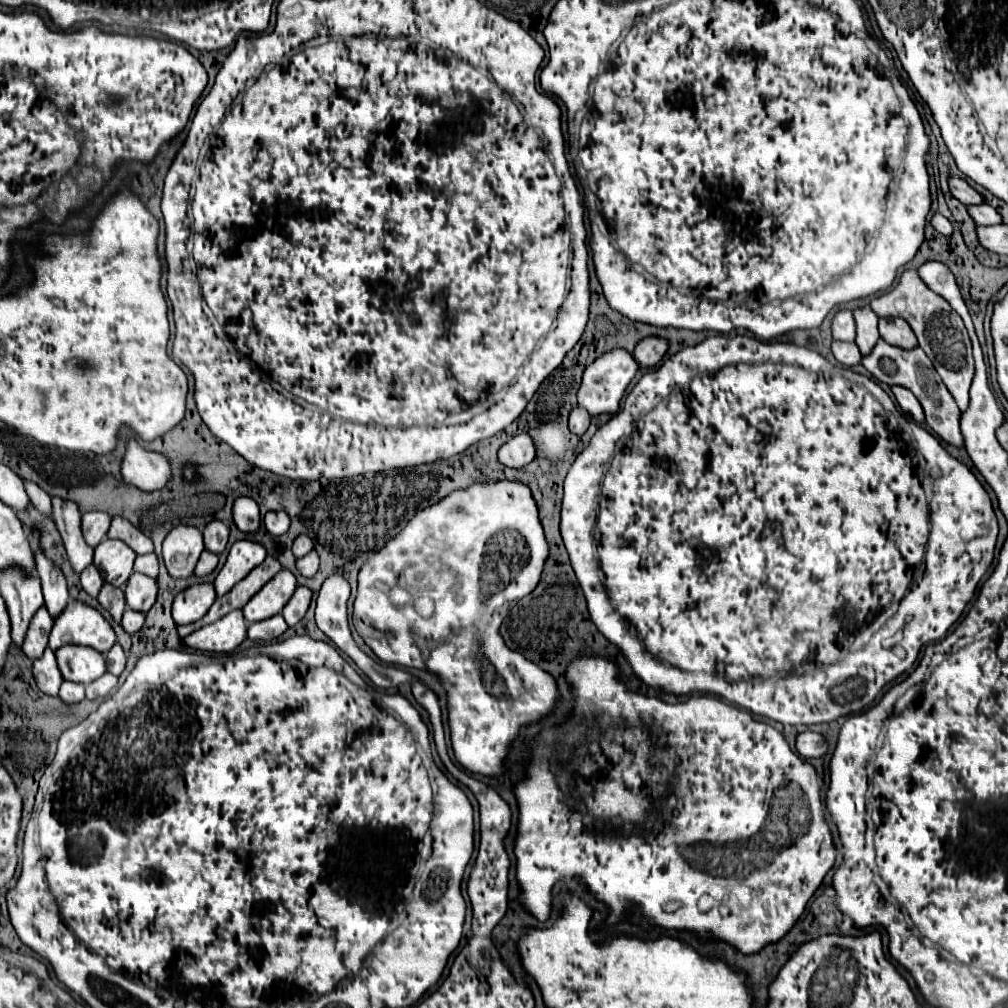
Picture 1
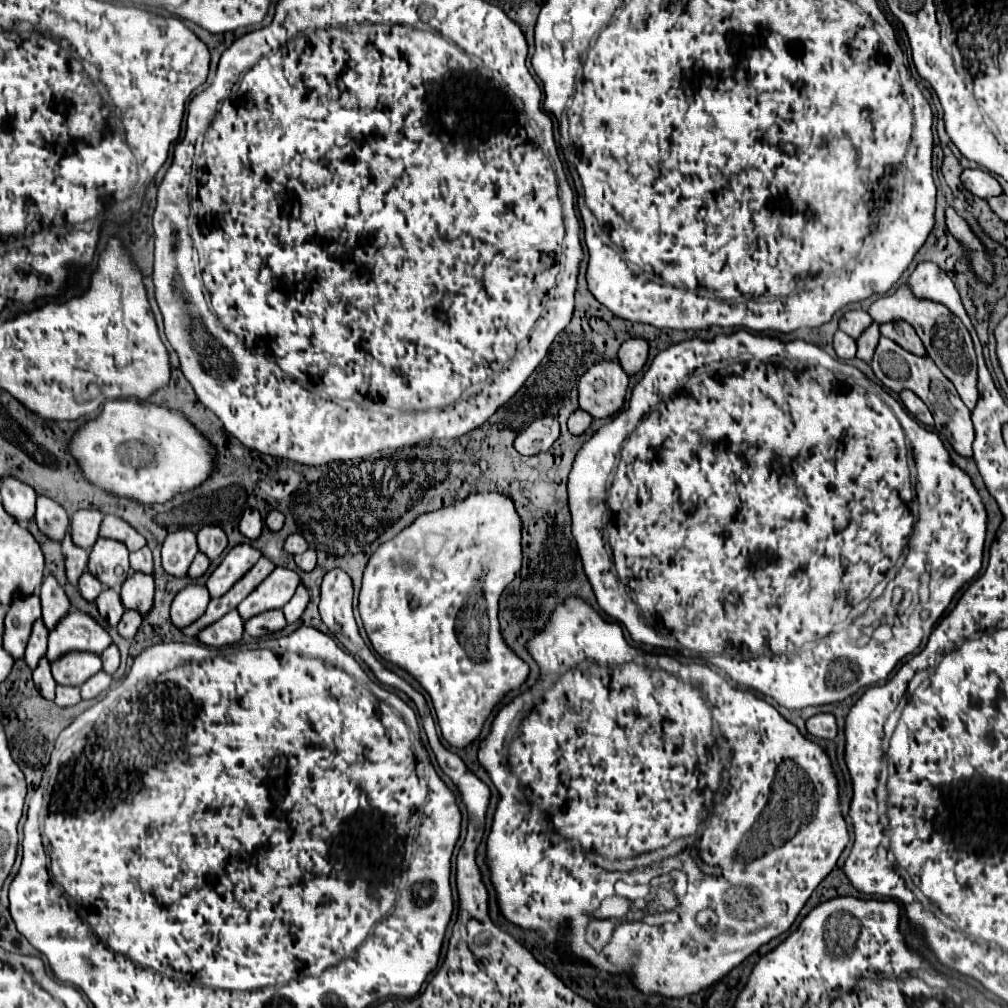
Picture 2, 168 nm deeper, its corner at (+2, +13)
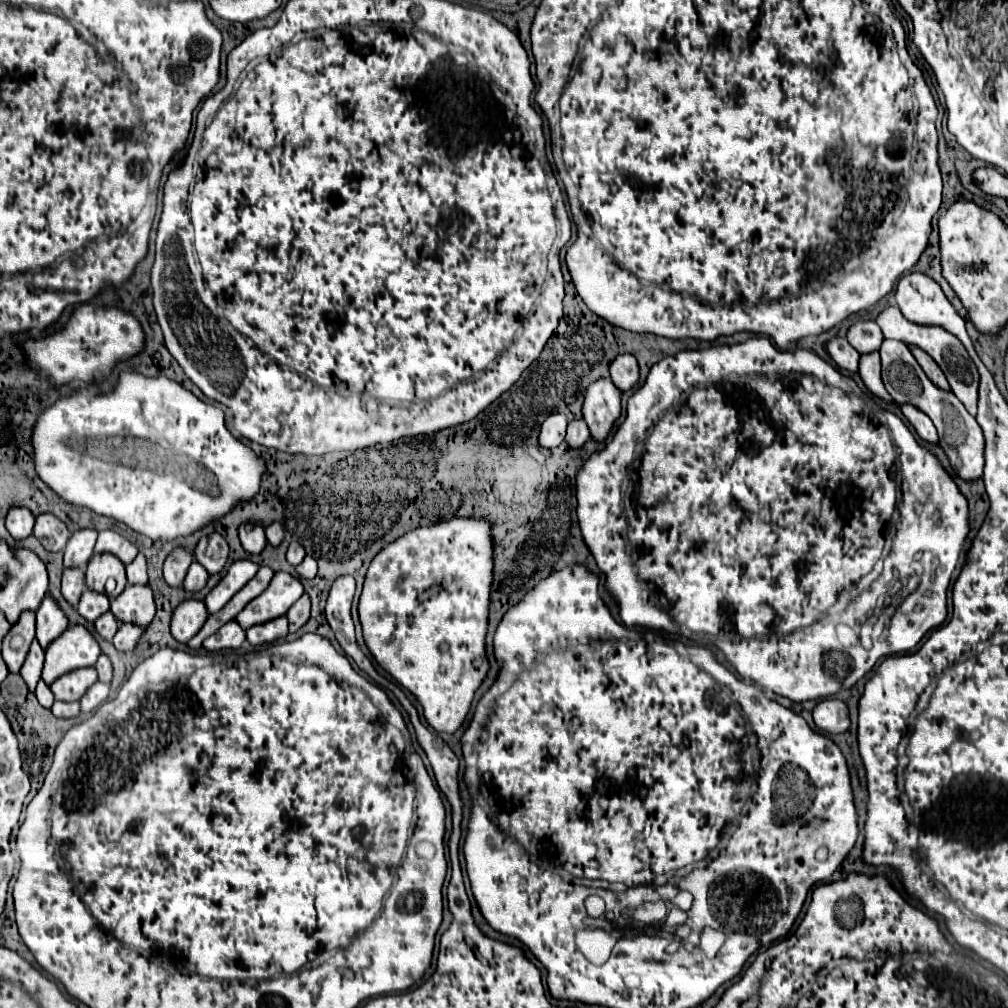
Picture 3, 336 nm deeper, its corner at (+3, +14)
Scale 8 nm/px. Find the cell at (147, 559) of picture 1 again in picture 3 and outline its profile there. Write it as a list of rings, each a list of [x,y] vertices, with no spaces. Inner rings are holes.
[[[138,555],[128,567],[126,567],[126,577],[130,585],[148,585],[148,575],[146,575],[146,559],[144,555]]]

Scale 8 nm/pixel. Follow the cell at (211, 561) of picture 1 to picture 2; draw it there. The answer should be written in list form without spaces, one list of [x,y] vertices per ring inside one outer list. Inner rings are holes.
[[[199,552],[199,554],[195,556],[195,560],[193,560],[193,564],[189,566],[189,576],[191,576],[191,578],[199,578],[201,574],[207,572],[207,568],[209,568],[209,558],[207,558],[203,552]]]

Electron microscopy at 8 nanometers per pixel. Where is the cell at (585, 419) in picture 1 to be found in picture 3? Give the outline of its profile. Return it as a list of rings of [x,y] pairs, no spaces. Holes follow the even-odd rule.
[[[572,421],[570,425],[568,425],[568,431],[566,431],[566,443],[568,443],[568,447],[572,447],[572,449],[578,449],[578,447],[582,447],[586,441],[590,439],[590,429],[588,429],[588,425],[584,423],[584,421]]]

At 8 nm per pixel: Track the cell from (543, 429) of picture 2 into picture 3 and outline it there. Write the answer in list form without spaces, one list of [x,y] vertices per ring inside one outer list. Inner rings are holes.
[[[554,413],[550,415],[540,429],[540,445],[544,447],[554,447],[560,445],[564,441],[566,435],[566,427],[568,427],[568,419],[564,413]]]

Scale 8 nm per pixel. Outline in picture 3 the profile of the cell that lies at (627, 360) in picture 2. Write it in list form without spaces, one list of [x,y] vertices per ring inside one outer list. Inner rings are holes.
[[[620,355],[610,365],[610,379],[622,393],[630,391],[638,383],[638,365],[636,357],[632,355]]]

